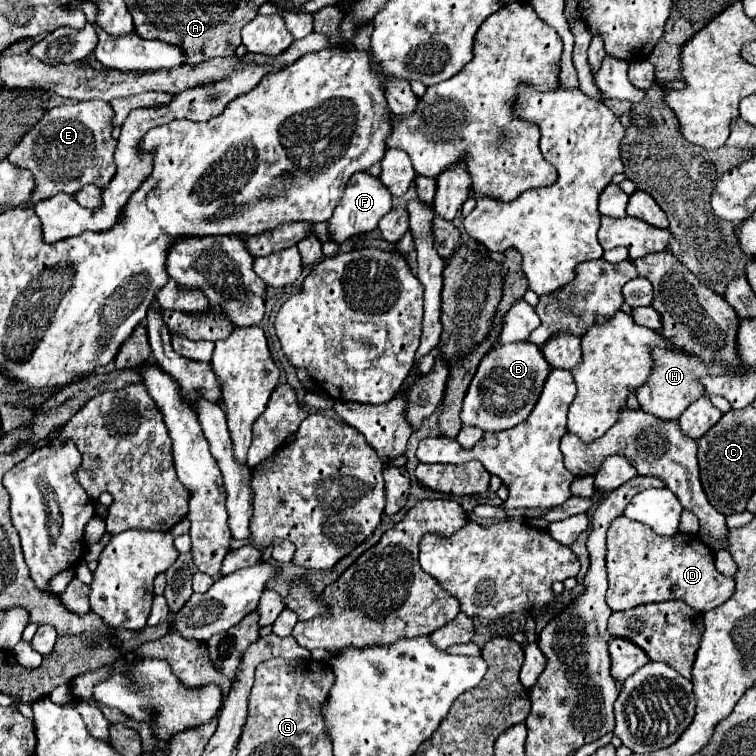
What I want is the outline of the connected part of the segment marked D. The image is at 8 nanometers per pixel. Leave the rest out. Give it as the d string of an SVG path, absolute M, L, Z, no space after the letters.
M620 515L610 523L606 539L606 603L612 611L624 611L652 601L680 599L692 609L706 613L732 597L734 581L716 571L712 551L696 535L678 533L676 537L660 537L646 525Z

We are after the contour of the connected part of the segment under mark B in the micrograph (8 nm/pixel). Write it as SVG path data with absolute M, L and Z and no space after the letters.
M512 343L502 345L500 349L492 349L478 365L478 371L468 387L464 397L464 407L460 411L460 419L464 425L474 425L482 431L504 431L518 423L522 423L530 411L534 409L544 381L552 367L544 361L544 355L536 345Z

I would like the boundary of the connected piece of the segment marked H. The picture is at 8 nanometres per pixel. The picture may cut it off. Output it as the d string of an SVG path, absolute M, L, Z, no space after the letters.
M654 349L654 363L656 365L652 377L644 387L638 389L636 397L646 413L652 413L662 421L678 421L680 415L686 411L686 407L704 395L704 387L698 383L698 377L724 375L730 371L730 367L726 365L706 365L694 355L682 351L670 351L670 349Z

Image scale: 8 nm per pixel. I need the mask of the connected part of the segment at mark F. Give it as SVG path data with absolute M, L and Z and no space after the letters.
M356 173L350 183L346 185L344 197L340 201L340 205L336 207L330 223L330 233L332 239L336 239L338 243L342 243L344 239L350 239L352 235L364 235L370 233L378 227L378 221L382 215L386 215L392 209L392 197L390 193L380 185L380 181L376 177L370 177L364 173Z

